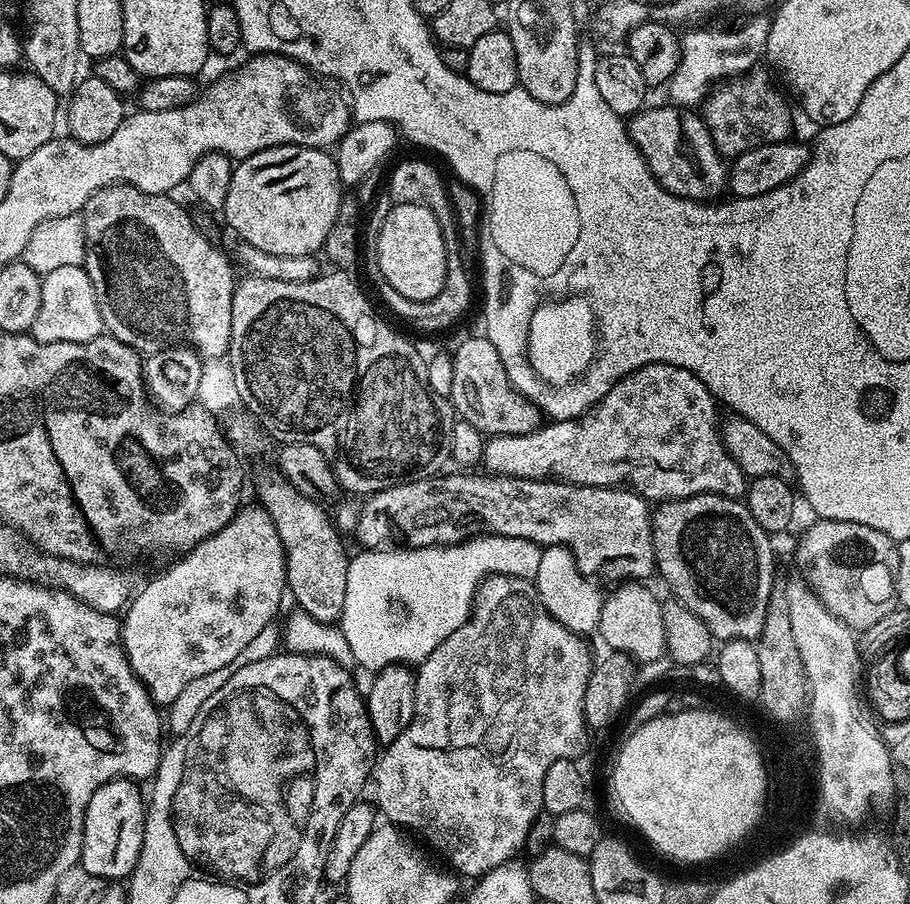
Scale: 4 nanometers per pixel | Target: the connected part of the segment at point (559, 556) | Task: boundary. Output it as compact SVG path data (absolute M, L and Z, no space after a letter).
M547 545L540 553L538 574L532 579L537 601L563 626L574 633L590 636L596 632L601 617L603 593L598 593L589 577L582 575L576 559L568 548Z

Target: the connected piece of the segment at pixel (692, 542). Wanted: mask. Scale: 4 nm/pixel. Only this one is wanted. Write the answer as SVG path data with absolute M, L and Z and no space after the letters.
M707 492L684 500L669 500L661 503L652 514L652 541L659 575L664 575L669 590L676 595L673 597L702 618L713 637L720 642L756 642L762 634L772 588L778 583L772 540L773 537L754 522L754 514L750 514L747 503L730 496Z

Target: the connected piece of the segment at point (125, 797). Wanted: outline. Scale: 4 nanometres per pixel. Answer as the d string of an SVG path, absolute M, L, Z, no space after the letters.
M127 778L106 782L90 798L86 806L84 819L84 848L80 851L79 867L89 872L89 877L109 882L120 882L131 877L134 866L140 857L144 845L144 818L146 815L145 797L140 797L140 792L135 783Z

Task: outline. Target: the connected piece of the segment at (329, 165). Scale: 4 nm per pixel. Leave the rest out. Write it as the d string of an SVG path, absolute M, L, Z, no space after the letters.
M274 146L233 167L222 215L241 241L258 250L274 255L311 256L323 249L326 234L330 234L330 226L338 218L341 199L338 166L325 149Z

